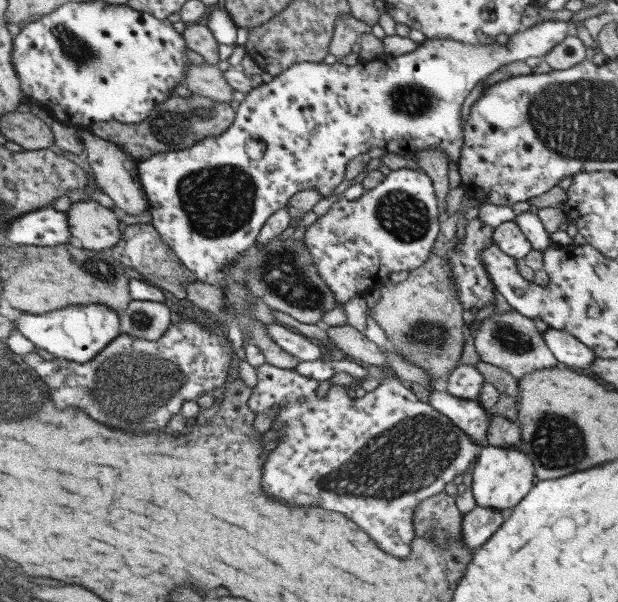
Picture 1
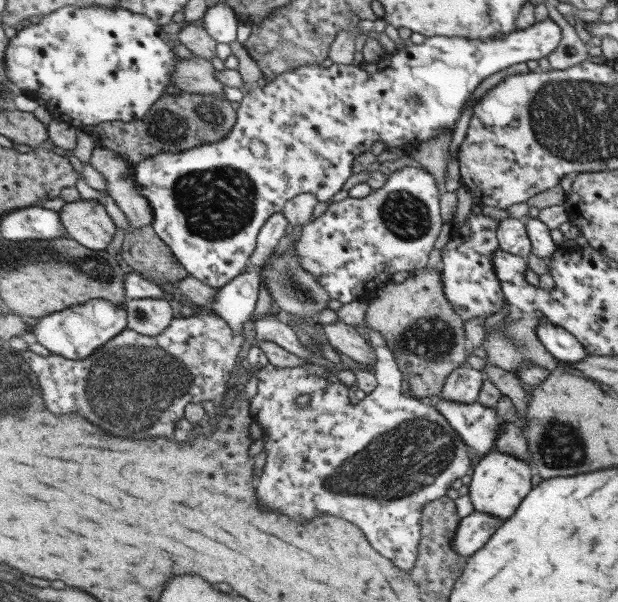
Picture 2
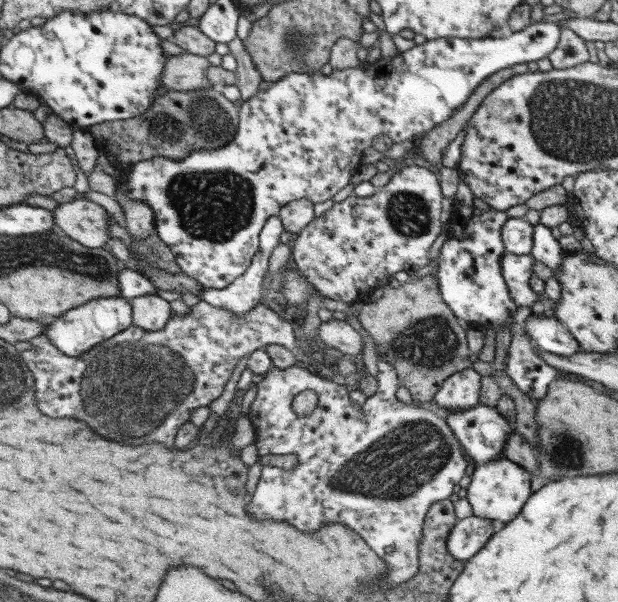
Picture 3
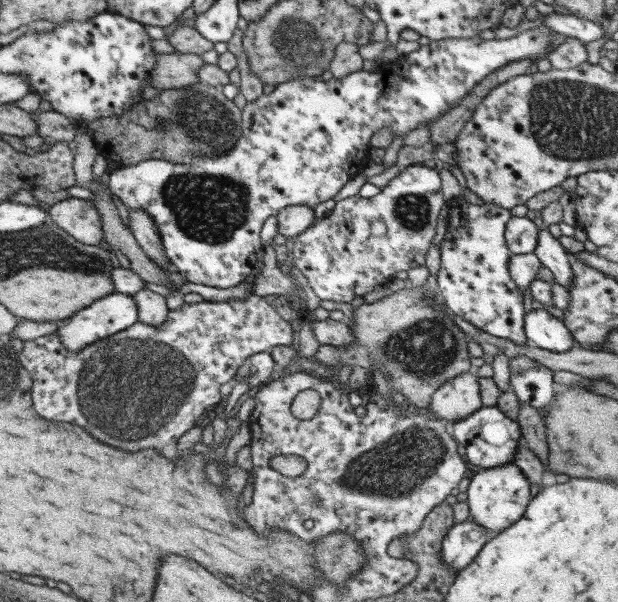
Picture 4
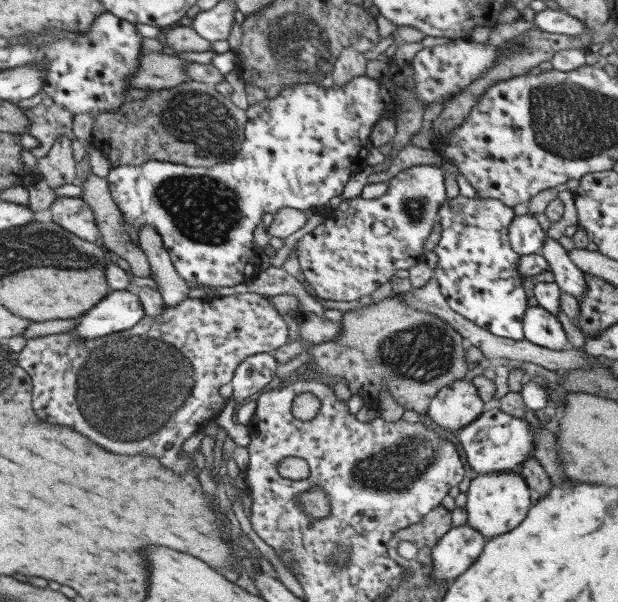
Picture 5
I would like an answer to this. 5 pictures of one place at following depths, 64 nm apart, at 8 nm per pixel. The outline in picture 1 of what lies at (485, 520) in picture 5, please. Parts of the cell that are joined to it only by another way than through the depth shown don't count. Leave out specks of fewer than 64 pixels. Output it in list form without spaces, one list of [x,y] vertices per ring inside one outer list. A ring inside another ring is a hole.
[[[482,447],[472,470],[472,494],[478,506],[488,506],[508,513],[534,486],[535,468],[520,448]]]

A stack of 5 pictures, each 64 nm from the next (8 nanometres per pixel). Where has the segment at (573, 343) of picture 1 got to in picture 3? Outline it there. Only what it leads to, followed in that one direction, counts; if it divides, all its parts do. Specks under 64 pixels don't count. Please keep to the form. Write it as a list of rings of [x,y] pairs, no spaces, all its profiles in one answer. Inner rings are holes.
[[[531,314],[525,321],[524,330],[537,348],[558,356],[572,356],[572,353],[581,350],[574,336],[554,317]]]

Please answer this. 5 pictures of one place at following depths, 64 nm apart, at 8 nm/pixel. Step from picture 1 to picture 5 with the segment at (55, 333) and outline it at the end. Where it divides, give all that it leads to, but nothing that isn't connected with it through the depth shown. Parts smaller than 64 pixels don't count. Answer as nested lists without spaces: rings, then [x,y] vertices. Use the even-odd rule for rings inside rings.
[[[128,289],[121,291],[111,290],[102,301],[94,305],[82,317],[76,319],[76,327],[72,331],[68,331],[68,334],[73,334],[79,339],[100,338],[114,332],[128,331],[144,318],[144,308],[142,308],[136,294],[128,291]]]

